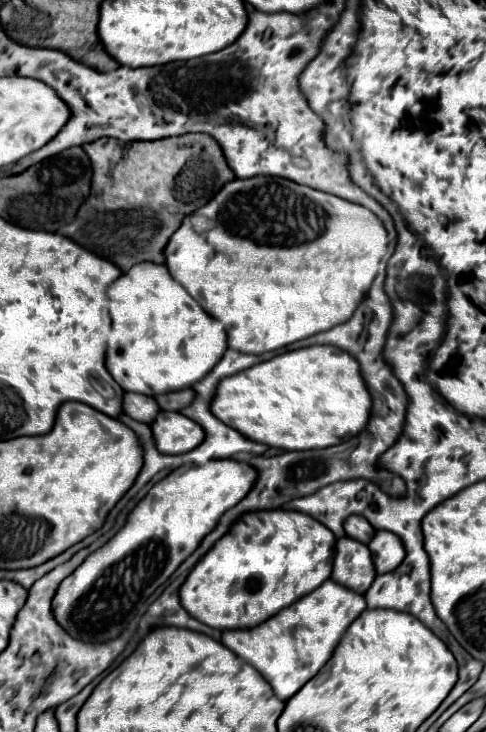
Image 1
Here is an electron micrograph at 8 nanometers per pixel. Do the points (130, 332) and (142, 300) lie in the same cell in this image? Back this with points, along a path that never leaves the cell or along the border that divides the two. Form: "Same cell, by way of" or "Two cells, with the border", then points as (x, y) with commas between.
Same cell, by way of (141, 319)

